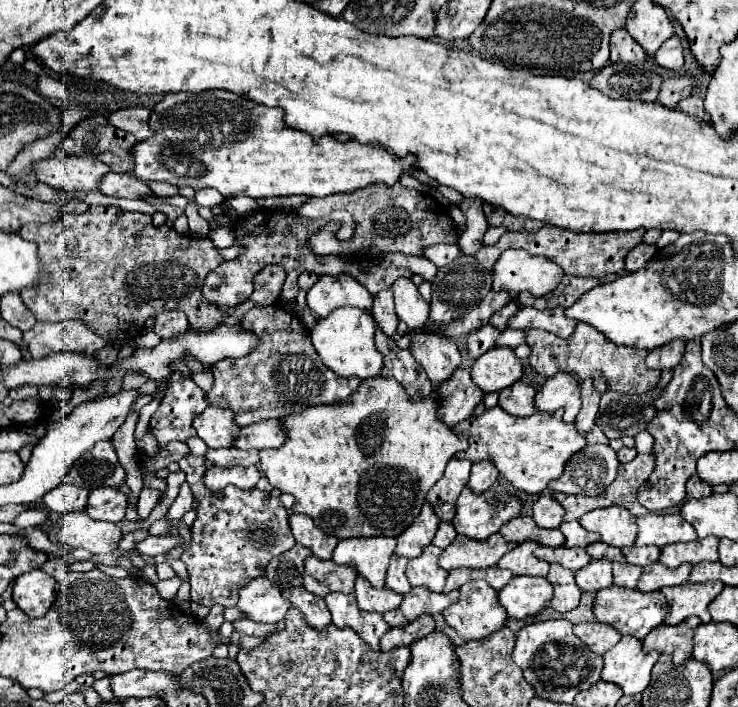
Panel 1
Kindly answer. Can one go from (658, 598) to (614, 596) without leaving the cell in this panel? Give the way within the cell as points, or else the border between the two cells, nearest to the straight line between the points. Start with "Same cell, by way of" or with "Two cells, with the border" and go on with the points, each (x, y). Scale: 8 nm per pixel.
Same cell, by way of (634, 607)

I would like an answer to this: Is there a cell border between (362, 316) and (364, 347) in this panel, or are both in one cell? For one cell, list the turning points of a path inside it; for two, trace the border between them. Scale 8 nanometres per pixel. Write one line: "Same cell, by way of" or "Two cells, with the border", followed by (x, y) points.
Same cell, by way of (366, 332)

